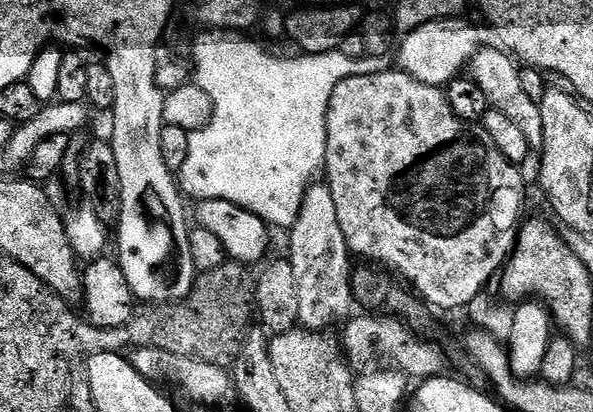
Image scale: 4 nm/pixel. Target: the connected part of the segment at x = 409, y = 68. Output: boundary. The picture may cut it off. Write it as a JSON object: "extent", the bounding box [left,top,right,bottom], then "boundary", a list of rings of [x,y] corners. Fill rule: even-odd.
{"extent":[397,20,481,85],"boundary":[[[465,20],[431,21],[406,34],[397,45],[398,68],[426,85],[450,85],[470,66],[473,55],[481,48],[478,31]]]}

